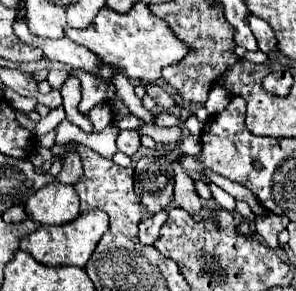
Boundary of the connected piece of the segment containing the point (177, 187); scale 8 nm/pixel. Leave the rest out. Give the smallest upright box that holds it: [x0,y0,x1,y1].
[172,162,202,214]

